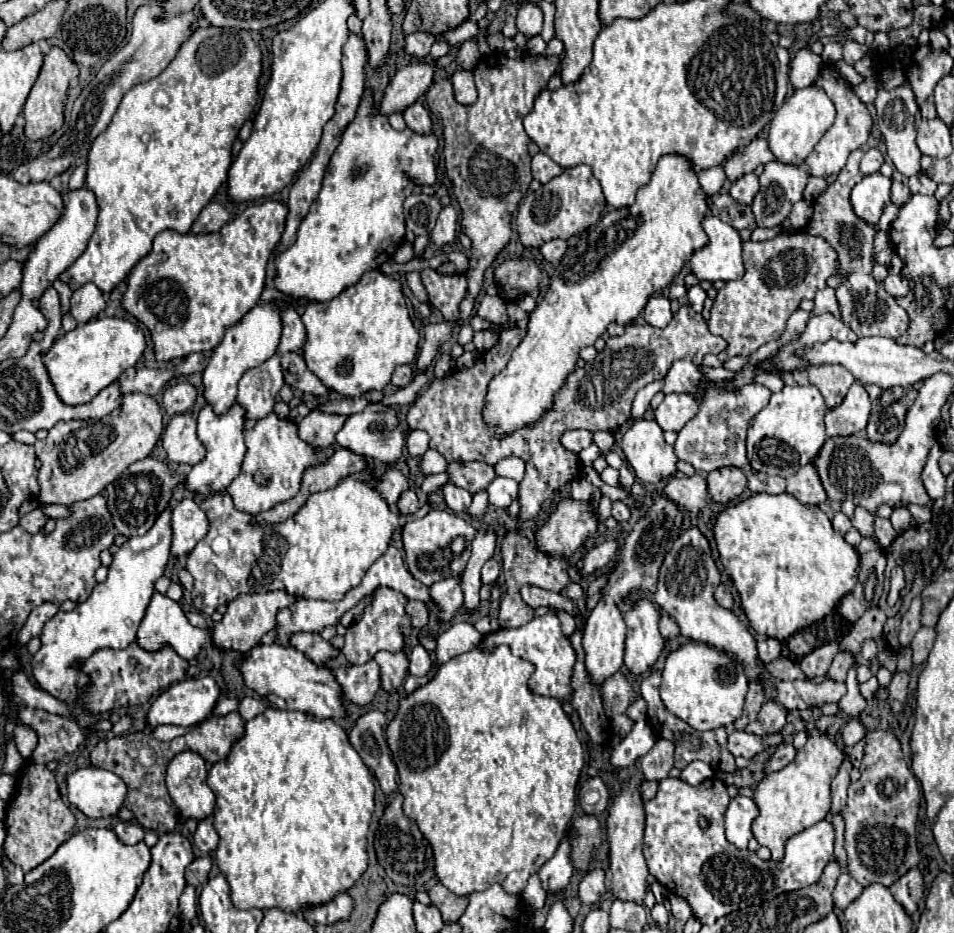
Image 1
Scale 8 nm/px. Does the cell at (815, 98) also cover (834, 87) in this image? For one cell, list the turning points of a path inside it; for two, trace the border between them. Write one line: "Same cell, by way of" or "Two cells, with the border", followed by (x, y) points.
Two cells, with the border (821, 138), (833, 126), (836, 109), (829, 96), (822, 90), (822, 87), (819, 87), (815, 82)

